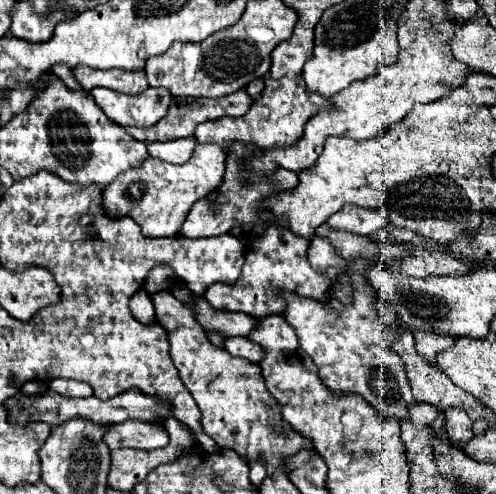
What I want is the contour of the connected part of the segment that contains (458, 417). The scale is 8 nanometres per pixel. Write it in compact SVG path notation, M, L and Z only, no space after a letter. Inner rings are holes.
M447 408L445 420L447 420L447 426L445 426L447 436L455 446L461 448L473 438L473 432L471 432L473 422L469 420L469 416L461 408Z

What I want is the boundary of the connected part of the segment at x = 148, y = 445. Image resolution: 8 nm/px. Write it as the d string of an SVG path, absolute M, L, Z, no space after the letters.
M125 420L123 424L113 424L105 434L107 446L117 448L137 448L155 450L169 444L169 434L163 424L147 424L137 420Z

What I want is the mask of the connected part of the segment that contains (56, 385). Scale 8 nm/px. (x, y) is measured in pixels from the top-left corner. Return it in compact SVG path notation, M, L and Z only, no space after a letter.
M49 382L47 386L65 398L83 398L93 394L89 384L79 384L79 382Z

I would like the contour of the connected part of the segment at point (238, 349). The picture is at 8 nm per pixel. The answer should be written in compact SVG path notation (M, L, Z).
M235 336L235 338L225 338L223 340L223 348L227 348L233 356L245 356L245 358L251 358L253 362L259 362L259 354L261 354L261 348L257 344L251 344L249 340L241 338L241 336Z

